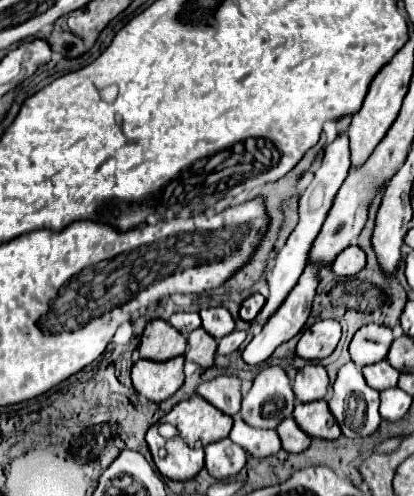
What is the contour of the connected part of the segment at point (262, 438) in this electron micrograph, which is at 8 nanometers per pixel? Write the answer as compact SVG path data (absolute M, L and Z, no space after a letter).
M238 415L234 417L234 427L230 431L230 439L246 449L248 455L252 457L268 457L278 453L280 447L280 437L276 431L266 431L266 429L250 429Z

